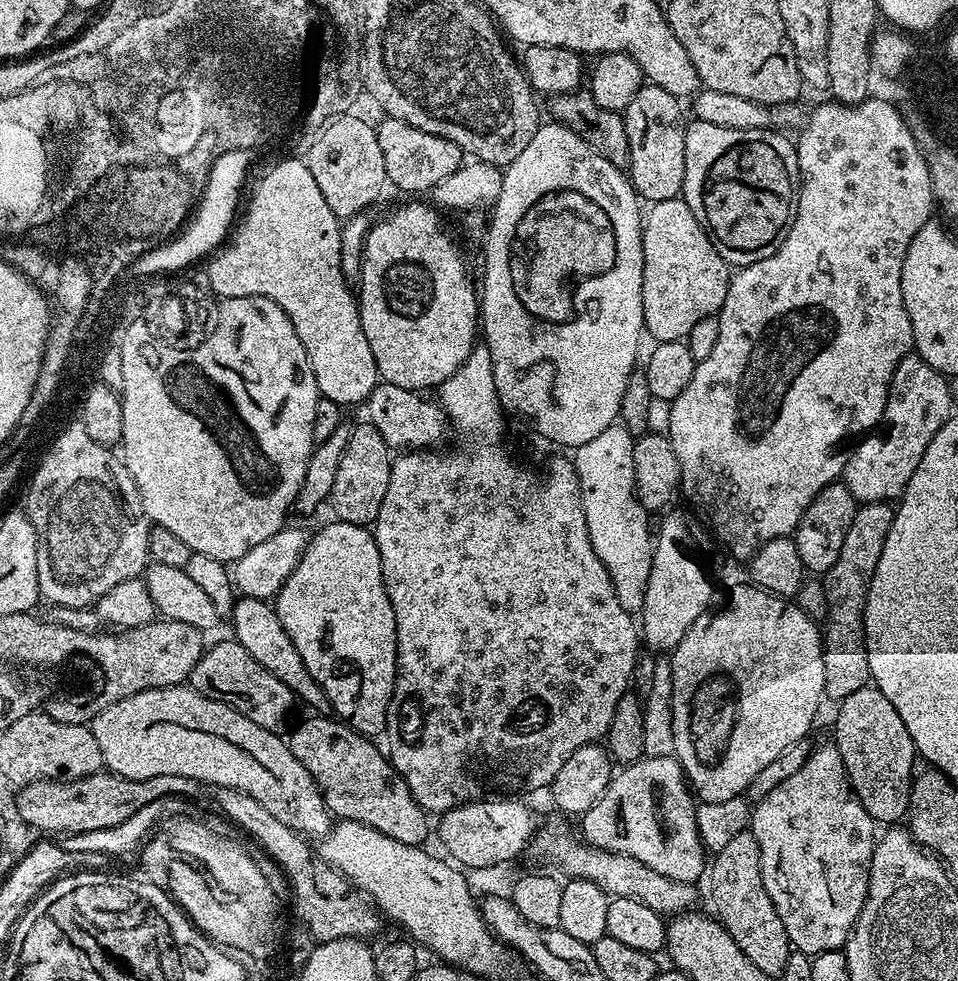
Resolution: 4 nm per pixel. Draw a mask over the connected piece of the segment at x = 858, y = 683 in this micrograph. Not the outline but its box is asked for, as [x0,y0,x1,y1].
[822,503,893,701]

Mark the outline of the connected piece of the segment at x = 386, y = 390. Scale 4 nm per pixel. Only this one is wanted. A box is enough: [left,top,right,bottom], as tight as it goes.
[366,382,446,450]

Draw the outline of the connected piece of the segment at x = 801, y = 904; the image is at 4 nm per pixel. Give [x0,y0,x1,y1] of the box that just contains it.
[750,746,878,958]

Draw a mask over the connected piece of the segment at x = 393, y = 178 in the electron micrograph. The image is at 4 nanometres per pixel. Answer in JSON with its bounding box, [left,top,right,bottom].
[375,115,465,193]

